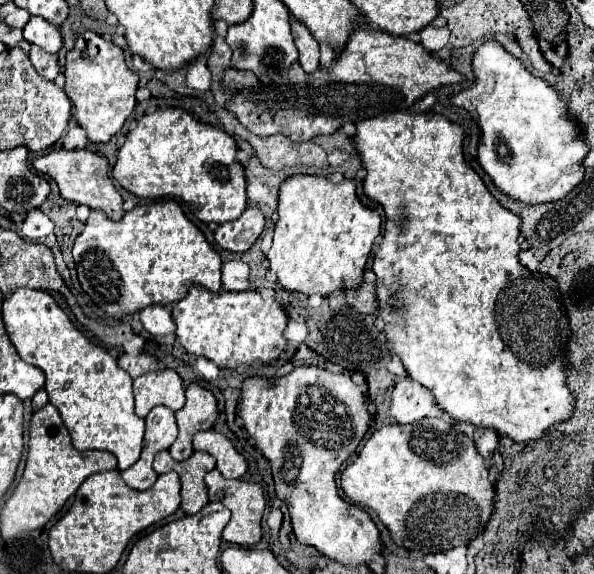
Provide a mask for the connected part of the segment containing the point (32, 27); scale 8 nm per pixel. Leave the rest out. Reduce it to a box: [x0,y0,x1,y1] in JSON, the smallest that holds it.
[23,16,63,54]

